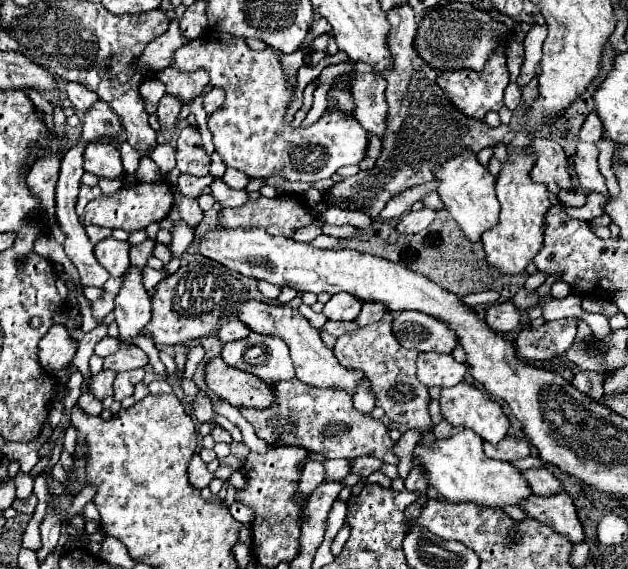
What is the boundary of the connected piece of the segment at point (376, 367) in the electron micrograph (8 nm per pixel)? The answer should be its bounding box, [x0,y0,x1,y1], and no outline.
[333,313,431,431]

